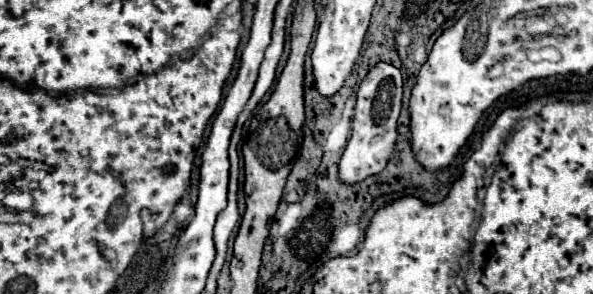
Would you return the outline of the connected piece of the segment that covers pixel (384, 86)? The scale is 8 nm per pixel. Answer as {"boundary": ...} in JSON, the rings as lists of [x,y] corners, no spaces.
{"boundary":[[[380,61],[368,71],[358,89],[358,101],[352,117],[352,137],[338,165],[340,183],[346,185],[360,183],[370,175],[378,175],[386,167],[388,159],[394,153],[398,137],[396,121],[400,115],[400,105],[402,105],[402,73],[394,65]]]}

